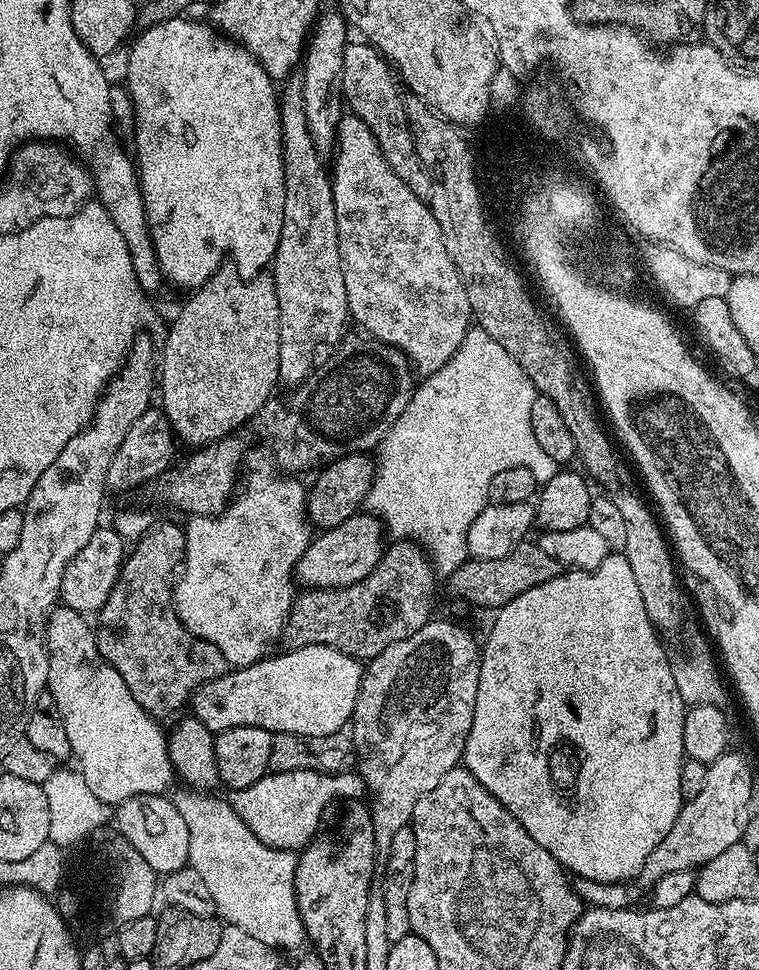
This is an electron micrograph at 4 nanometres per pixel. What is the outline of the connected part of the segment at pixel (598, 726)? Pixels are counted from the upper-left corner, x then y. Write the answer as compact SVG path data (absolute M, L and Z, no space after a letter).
M613 551L604 559L604 564L593 572L575 570L561 571L558 578L550 578L550 582L542 582L542 586L534 586L534 590L526 590L526 594L518 594L506 606L495 613L496 621L488 632L488 641L483 641L478 674L478 698L474 702L474 722L470 722L470 734L464 747L463 767L467 768L482 786L573 877L607 884L619 884L639 877L644 871L646 858L650 858L650 850L666 838L670 826L678 818L682 801L680 799L680 771L686 755L683 748L683 720L686 705L675 686L673 661L668 660L668 652L664 649L661 633L650 622L646 614L646 606L642 602L642 594L636 588L634 574L628 572L628 559L623 551Z

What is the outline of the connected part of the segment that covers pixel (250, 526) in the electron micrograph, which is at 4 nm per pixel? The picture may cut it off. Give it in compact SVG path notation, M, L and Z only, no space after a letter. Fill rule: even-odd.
M271 455L252 456L249 460L247 457L246 467L239 477L238 487L235 489L232 499L228 501L228 505L214 516L193 515L189 519L191 520L189 524L185 523L183 525L184 537L186 538L184 562L179 569L178 575L175 577L172 589L172 605L176 608L176 617L179 618L186 630L190 630L190 634L194 634L198 638L218 646L218 650L222 650L222 658L226 658L226 662L232 668L245 668L258 660L265 659L269 655L270 649L268 647L275 640L279 641L281 639L284 626L288 622L288 615L292 609L292 602L298 595L298 588L294 583L294 569L298 558L302 558L302 554L308 545L310 525L308 522L308 509L306 507L306 488L305 485L300 485L296 480L299 479L295 475L289 474L277 467Z

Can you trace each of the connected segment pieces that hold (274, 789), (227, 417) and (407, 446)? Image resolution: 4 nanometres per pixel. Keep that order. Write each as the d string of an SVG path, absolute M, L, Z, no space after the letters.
M288 770L269 772L252 786L233 789L227 802L248 829L271 848L301 851L315 839L326 808L334 801L363 799L367 788L358 772Z
M222 266L189 296L192 297L173 318L158 356L158 404L172 428L173 437L195 450L233 435L235 428L247 425L261 406L273 399L272 391L281 383L278 370L280 315L271 275L245 278L232 266Z
M475 326L469 327L468 333L462 338L462 346L458 346L458 350L450 358L450 362L446 362L446 366L442 366L438 371L425 375L421 380L424 381L421 384L419 381L415 385L406 410L396 419L396 424L390 426L390 430L384 436L384 441L378 446L380 456L378 455L376 477L368 491L366 508L372 515L380 517L384 524L385 533L389 537L398 540L415 540L428 553L437 573L441 577L447 578L454 570L458 570L458 566L462 566L464 561L469 559L468 531L470 530L470 522L474 522L474 518L478 518L480 511L489 504L488 487L494 474L498 474L510 466L522 466L526 470L530 470L538 482L543 482L554 478L554 474L558 471L558 463L538 446L538 441L534 438L534 432L531 430L530 408L538 395L536 387L518 366L518 362L514 362L514 358L510 358L510 354L506 354L506 350L502 350L502 346L498 346L498 342L494 342L494 338L490 338L490 334L486 334L486 330Z

